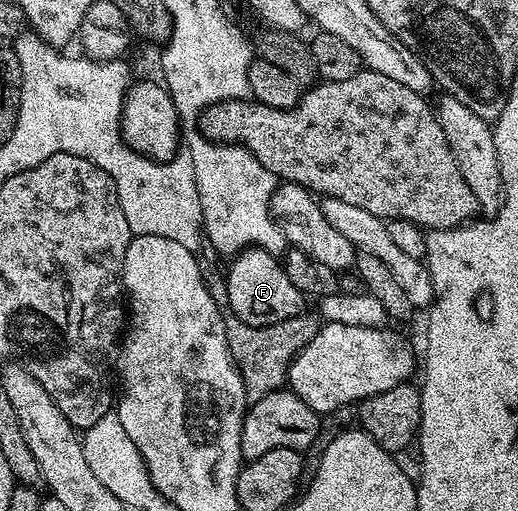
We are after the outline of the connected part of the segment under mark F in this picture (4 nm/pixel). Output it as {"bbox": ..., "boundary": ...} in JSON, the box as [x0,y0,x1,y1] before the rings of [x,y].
{"bbox":[225,246,306,326],"boundary":[[[250,246],[248,250],[241,251],[230,262],[233,263],[230,264],[229,270],[227,266],[225,283],[227,284],[227,296],[229,297],[228,313],[232,317],[243,320],[243,324],[269,326],[306,313],[306,295],[301,294],[299,288],[295,288],[295,284],[291,284],[291,280],[287,280],[287,272],[284,265],[274,255],[269,254],[265,250],[260,250],[258,246]]]}

